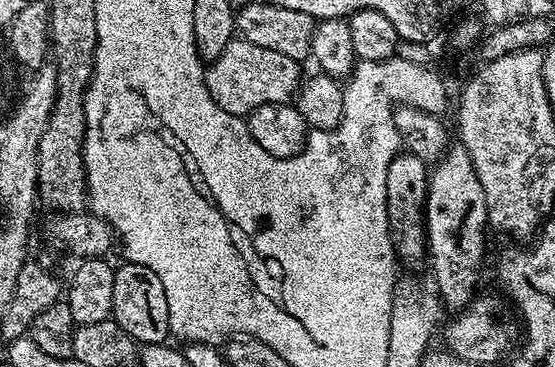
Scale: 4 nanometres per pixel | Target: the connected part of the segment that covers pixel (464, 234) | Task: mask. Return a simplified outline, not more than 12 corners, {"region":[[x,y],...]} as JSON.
{"region":[[454,144],[429,171],[426,243],[447,311],[479,293],[488,208]]}

